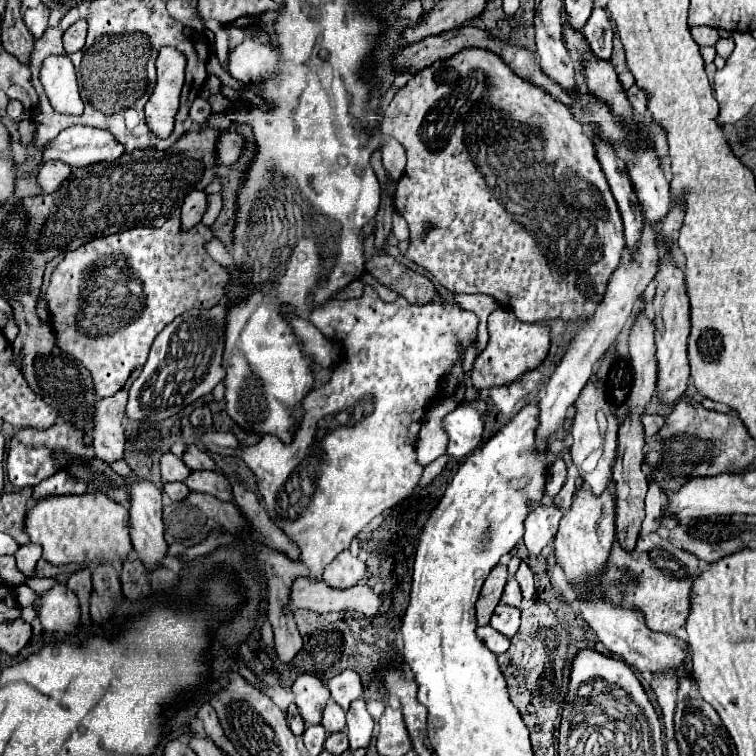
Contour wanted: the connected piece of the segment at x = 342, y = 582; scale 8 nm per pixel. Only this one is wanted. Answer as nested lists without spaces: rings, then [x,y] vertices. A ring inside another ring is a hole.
[[[348,549],[342,551],[326,569],[324,581],[334,589],[348,589],[354,587],[366,575],[366,565],[354,557]]]

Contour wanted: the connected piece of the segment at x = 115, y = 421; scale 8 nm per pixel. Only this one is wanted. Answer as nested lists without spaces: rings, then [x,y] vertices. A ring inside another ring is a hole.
[[[120,389],[118,393],[100,399],[98,405],[94,405],[94,451],[96,457],[114,463],[122,459],[124,453],[124,429],[122,429],[122,417],[126,411],[128,393]]]

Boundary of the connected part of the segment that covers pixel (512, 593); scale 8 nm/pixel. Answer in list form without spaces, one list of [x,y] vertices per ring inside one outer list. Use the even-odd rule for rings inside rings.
[[[508,579],[504,593],[502,593],[502,603],[512,605],[512,607],[520,607],[522,603],[522,593],[520,593],[520,585],[516,579]]]

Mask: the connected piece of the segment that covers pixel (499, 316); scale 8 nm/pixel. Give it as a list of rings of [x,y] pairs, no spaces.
[[[499,307],[488,317],[488,345],[476,357],[472,367],[472,385],[482,391],[490,387],[500,387],[516,381],[522,373],[536,369],[548,355],[550,349],[550,327],[539,323],[523,323],[508,309]]]

